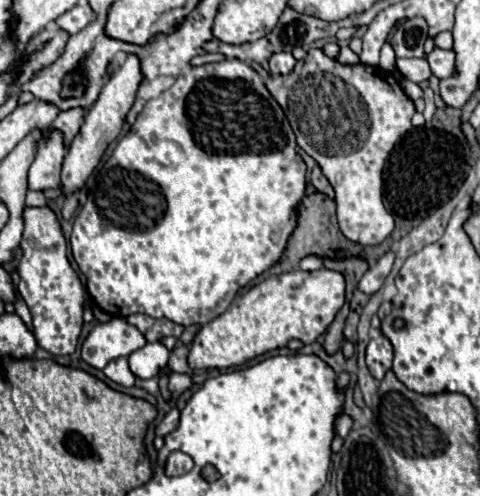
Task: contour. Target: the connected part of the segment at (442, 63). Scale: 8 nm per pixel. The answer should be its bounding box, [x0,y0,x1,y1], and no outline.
[426,49,454,79]

